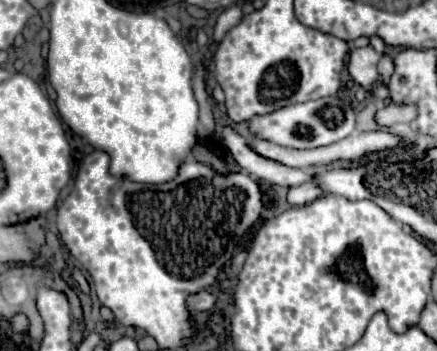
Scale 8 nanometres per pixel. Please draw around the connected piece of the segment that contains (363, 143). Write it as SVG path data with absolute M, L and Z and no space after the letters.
M373 130L373 132L361 132L361 134L351 134L345 140L339 140L337 144L329 144L325 148L313 148L313 150L293 150L293 148L281 148L273 142L267 140L251 140L251 148L255 152L259 152L265 158L277 160L285 166L293 166L293 168L309 168L309 166L325 166L337 160L347 160L347 162L357 162L363 160L367 154L375 154L375 152L385 152L385 150L397 150L403 142L403 136L393 134L393 132L385 132L385 130Z

